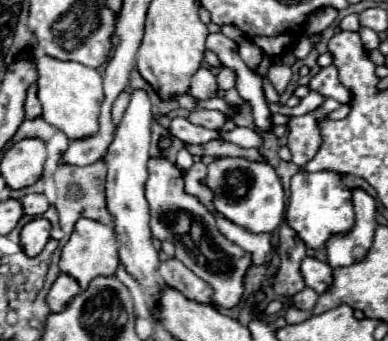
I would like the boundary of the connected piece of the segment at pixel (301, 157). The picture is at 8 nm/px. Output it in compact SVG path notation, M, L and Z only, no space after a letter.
M326 99L320 109L306 113L302 117L290 117L288 121L288 147L292 153L292 163L304 165L310 161L320 147L320 129L318 121L322 121L330 111L338 109L338 101Z

